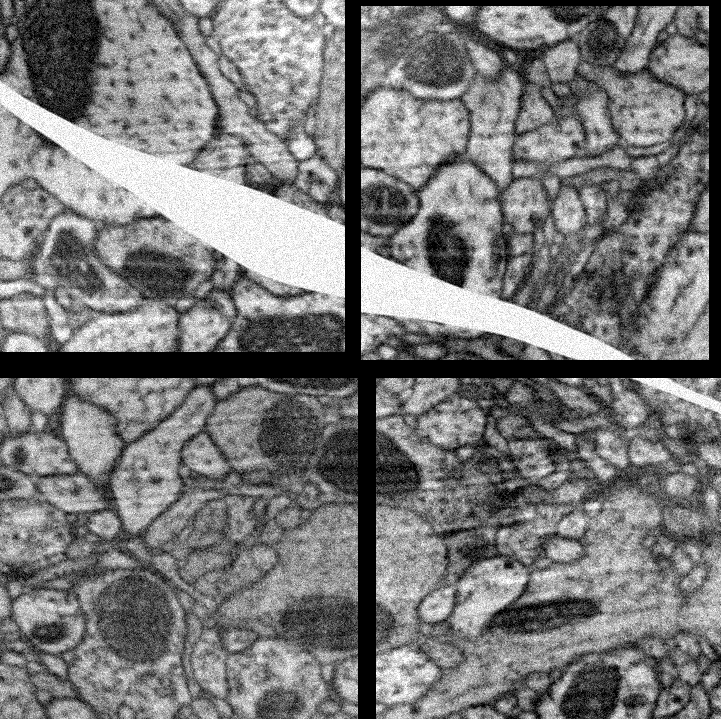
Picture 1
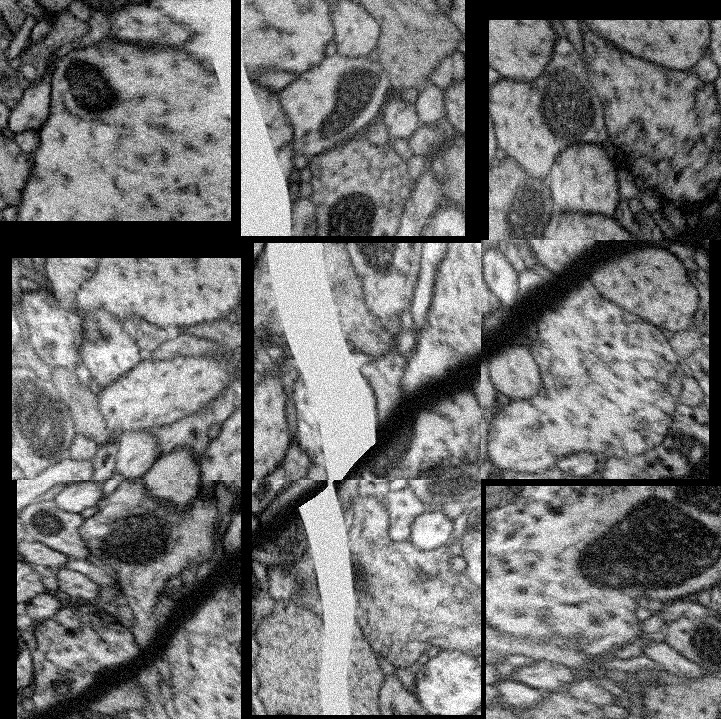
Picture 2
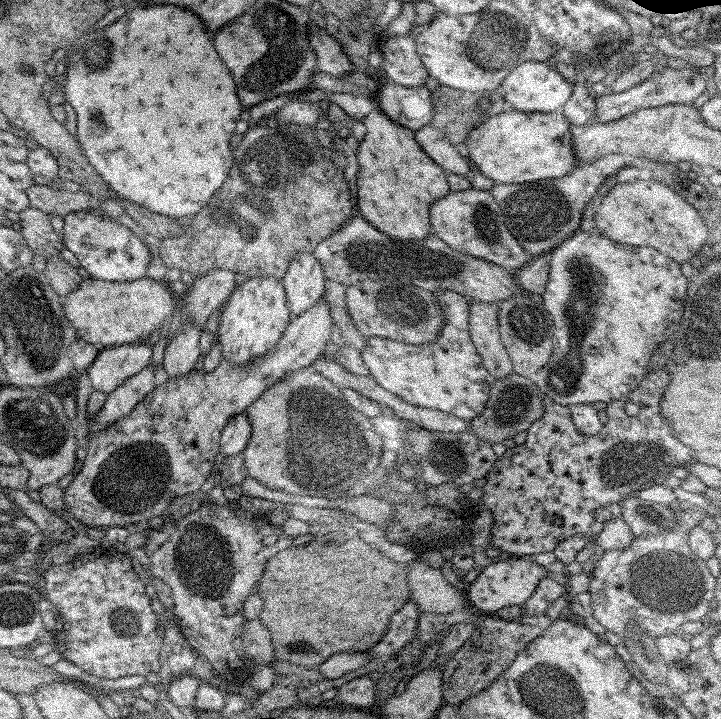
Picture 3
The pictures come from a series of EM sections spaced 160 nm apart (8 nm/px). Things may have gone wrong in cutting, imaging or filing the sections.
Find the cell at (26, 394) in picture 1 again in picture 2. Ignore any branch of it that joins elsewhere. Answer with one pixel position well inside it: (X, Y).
(137, 451)

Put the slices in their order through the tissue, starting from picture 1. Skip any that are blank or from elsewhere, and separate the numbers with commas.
1, 2, 3

